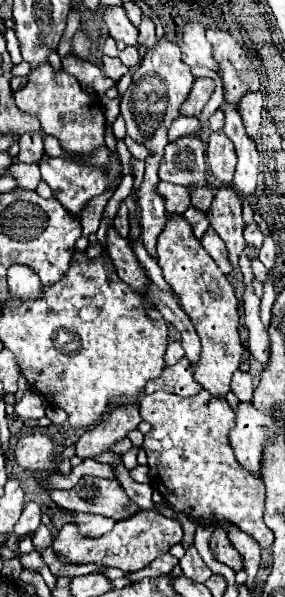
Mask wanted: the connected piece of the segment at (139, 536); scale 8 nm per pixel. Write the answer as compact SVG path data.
M140 510L136 516L128 520L120 520L114 524L114 528L96 540L82 540L78 534L78 527L74 524L65 524L58 536L52 542L54 552L66 556L68 560L76 564L88 564L88 562L100 562L110 568L120 568L124 572L136 572L148 566L158 556L166 554L172 546L182 542L182 526L176 520L164 518L158 512Z

